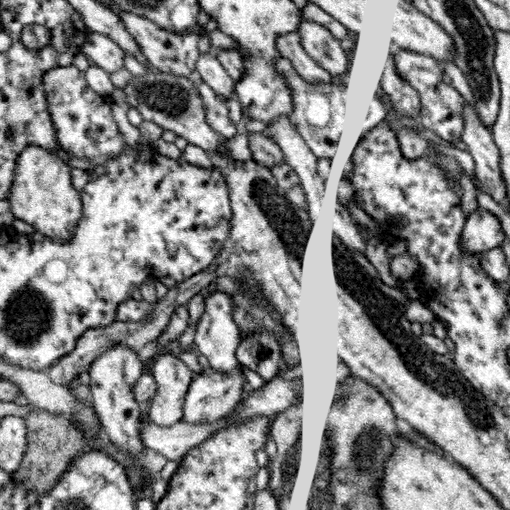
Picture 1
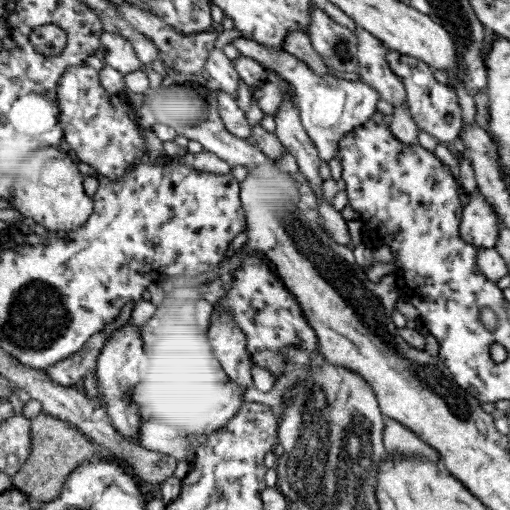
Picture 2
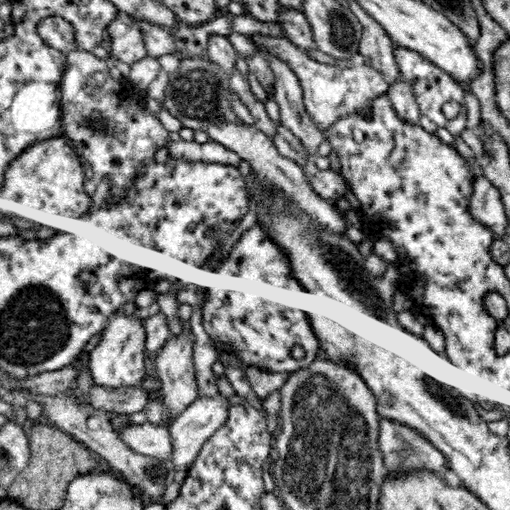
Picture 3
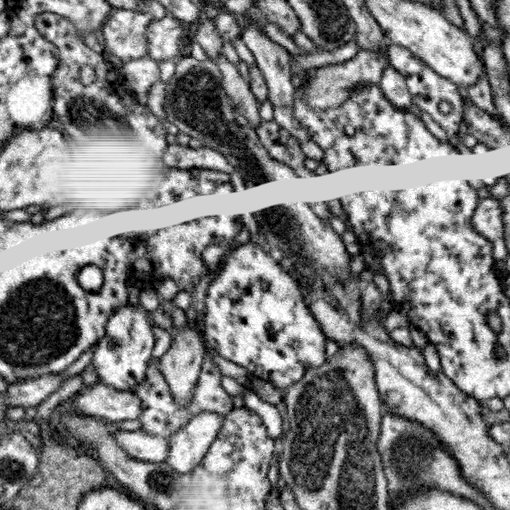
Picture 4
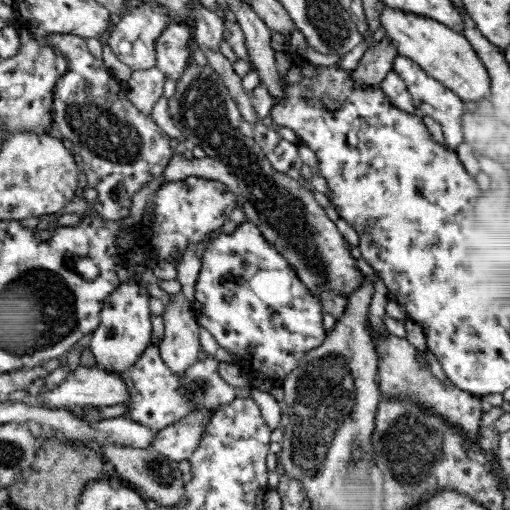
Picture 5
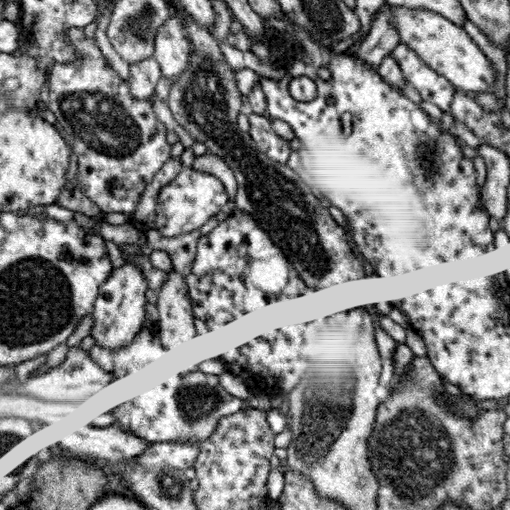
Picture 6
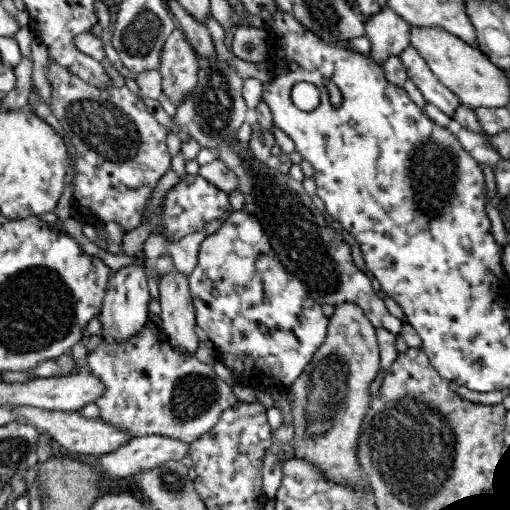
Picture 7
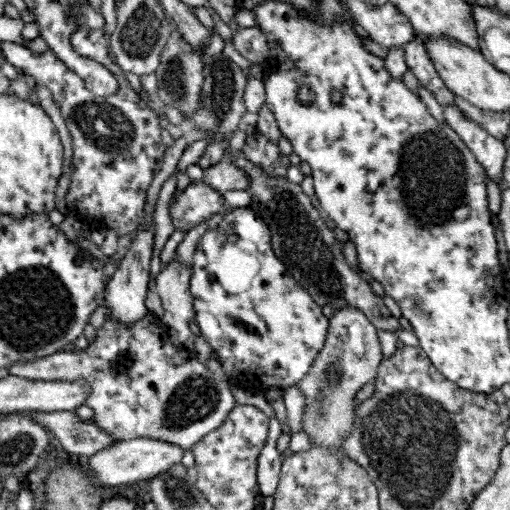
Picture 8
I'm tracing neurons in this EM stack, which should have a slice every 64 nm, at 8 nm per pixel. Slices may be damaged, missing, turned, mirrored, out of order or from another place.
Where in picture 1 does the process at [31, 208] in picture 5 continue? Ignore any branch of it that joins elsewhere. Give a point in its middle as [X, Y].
[43, 196]

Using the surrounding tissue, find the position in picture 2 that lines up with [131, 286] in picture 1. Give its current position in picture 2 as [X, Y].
[141, 288]

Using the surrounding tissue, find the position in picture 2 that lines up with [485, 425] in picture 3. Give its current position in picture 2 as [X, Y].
[486, 422]

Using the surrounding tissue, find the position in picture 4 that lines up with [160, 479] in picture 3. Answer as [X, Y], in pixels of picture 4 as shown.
[165, 486]

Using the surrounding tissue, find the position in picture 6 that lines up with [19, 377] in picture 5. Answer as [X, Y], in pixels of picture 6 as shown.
[15, 369]

